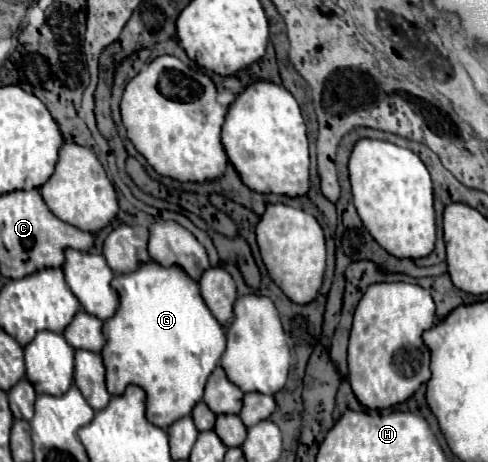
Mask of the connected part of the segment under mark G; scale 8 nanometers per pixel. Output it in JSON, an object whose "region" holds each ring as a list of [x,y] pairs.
{"region":[[[149,260],[125,276],[115,276],[111,286],[119,296],[119,308],[113,318],[105,320],[105,348],[101,350],[101,358],[105,364],[107,392],[111,396],[119,396],[129,384],[141,386],[147,396],[147,420],[159,428],[167,428],[175,420],[189,416],[193,406],[201,402],[205,382],[225,350],[225,332],[205,306],[199,294],[199,284],[177,266],[165,268]]]}

